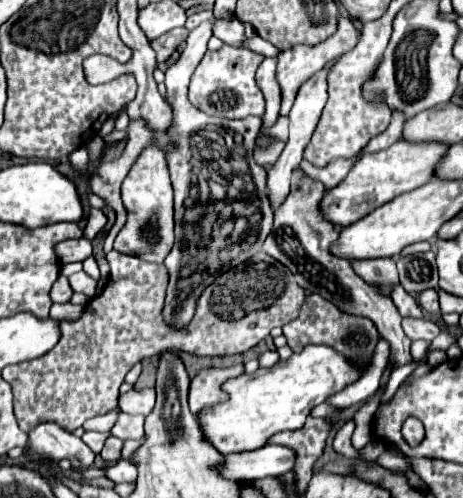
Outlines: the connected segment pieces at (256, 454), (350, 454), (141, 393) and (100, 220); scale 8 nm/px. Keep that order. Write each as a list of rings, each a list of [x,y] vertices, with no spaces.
[[[266,444],[260,450],[224,456],[222,476],[232,482],[256,480],[256,478],[266,478],[266,476],[282,476],[282,474],[292,472],[294,462],[296,458],[290,448]]]
[[[348,420],[348,422],[338,430],[338,434],[336,434],[336,438],[334,438],[334,450],[340,452],[340,454],[346,456],[346,458],[358,460],[360,456],[356,454],[356,450],[354,450],[352,444],[350,444],[352,432],[354,432],[354,420]]]
[[[132,388],[130,392],[120,396],[118,406],[126,414],[148,416],[150,410],[154,410],[154,400],[156,400],[156,394],[154,394],[152,388],[144,388],[144,390],[134,390]]]
[[[90,208],[90,216],[88,216],[88,224],[86,224],[86,230],[84,230],[84,236],[88,240],[94,240],[94,236],[104,228],[106,224],[106,214],[102,210],[96,210],[96,208]]]

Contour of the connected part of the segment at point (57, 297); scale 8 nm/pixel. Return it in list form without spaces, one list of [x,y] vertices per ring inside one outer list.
[[[60,276],[54,286],[52,286],[52,292],[50,292],[50,298],[52,302],[68,302],[72,296],[72,288],[68,284],[68,278],[66,276]]]

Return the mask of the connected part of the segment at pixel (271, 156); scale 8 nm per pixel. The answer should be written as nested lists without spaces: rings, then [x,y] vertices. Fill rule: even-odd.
[[[272,142],[266,148],[256,148],[254,158],[258,164],[274,164],[278,160],[278,154],[282,154],[284,142]]]

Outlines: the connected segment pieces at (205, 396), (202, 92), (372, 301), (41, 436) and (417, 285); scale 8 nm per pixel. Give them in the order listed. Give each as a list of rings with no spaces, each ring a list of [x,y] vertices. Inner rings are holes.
[[[234,364],[230,368],[206,368],[190,382],[190,412],[198,418],[204,408],[216,406],[218,402],[226,402],[226,392],[222,390],[222,382],[242,376],[244,366]]]
[[[222,46],[216,52],[206,52],[202,62],[198,64],[188,96],[194,106],[198,106],[208,116],[218,118],[246,118],[246,116],[264,116],[264,96],[260,88],[256,86],[254,74],[264,60],[262,54],[256,54],[248,48],[234,48],[234,46]]]
[[[300,168],[294,170],[292,178],[294,178],[294,188],[290,190],[282,208],[274,212],[274,228],[264,242],[264,252],[276,258],[278,262],[282,262],[294,274],[298,286],[302,286],[306,294],[320,294],[328,302],[334,302],[338,310],[346,310],[346,314],[370,318],[378,328],[380,336],[390,342],[392,362],[396,366],[408,364],[412,360],[410,358],[412,340],[406,338],[406,334],[402,332],[400,326],[402,316],[398,314],[394,302],[386,294],[382,294],[380,286],[364,282],[352,270],[350,260],[330,254],[330,246],[338,240],[340,232],[334,226],[330,226],[330,222],[322,218],[322,214],[318,214],[318,202],[322,202],[324,186],[320,182],[306,178]]]
[[[42,422],[30,430],[28,436],[28,446],[36,454],[52,460],[68,458],[74,468],[88,468],[94,463],[96,454],[78,436],[62,430],[56,422]]]
[[[434,252],[410,254],[396,260],[400,284],[412,294],[418,296],[426,288],[436,288],[438,284],[438,270],[434,262]]]

